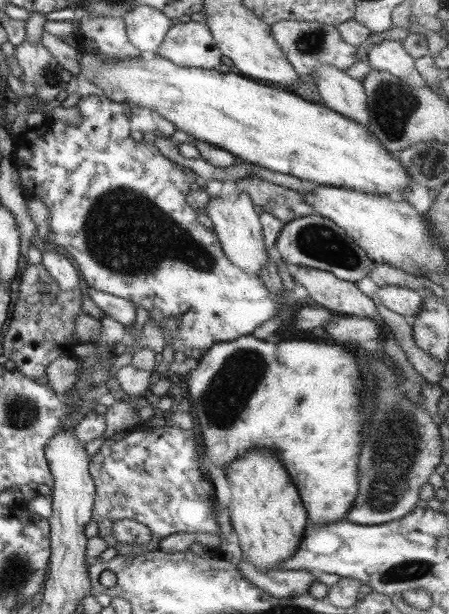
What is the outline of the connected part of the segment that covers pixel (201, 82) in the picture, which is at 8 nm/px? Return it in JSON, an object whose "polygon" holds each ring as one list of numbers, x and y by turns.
{"polygon":[[81,52,79,63,81,68,87,67,87,73,91,73,91,83,109,87,113,93,123,93,122,103,131,103,135,107,155,112,175,125,176,130,184,131,192,139,199,139,223,149,240,161,275,173,293,175,299,180,314,182,315,185,357,190,368,194,401,198,400,194,409,187,411,179,407,171,396,161,393,154,373,137,368,127,320,107,317,103,306,101,292,91,257,85,253,80,231,71,219,72,218,69,176,66,159,55,153,59,137,56,125,60,103,60,93,52]]}

